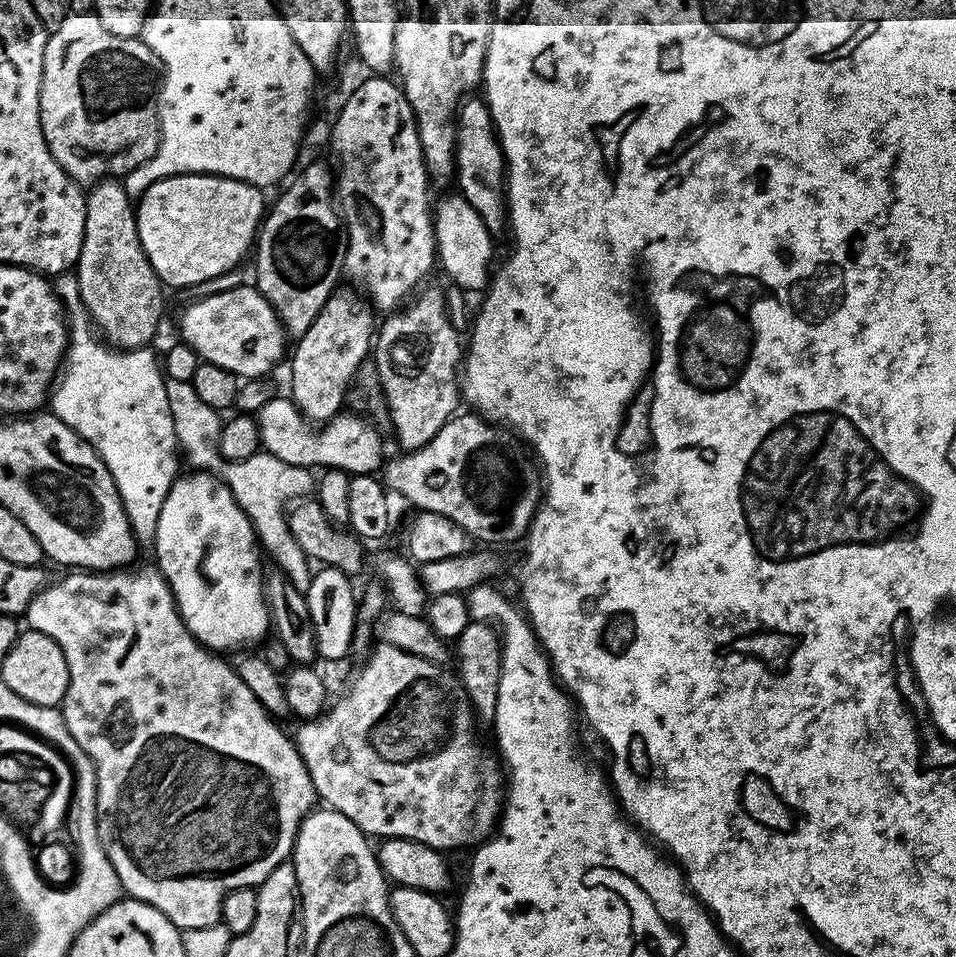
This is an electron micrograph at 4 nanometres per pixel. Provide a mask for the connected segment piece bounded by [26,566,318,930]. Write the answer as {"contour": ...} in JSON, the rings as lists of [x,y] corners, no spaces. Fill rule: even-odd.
{"contour":[[[133,567],[131,570],[113,570],[111,572],[72,570],[67,573],[69,576],[64,576],[61,580],[53,579],[51,583],[45,586],[40,592],[36,593],[36,597],[30,602],[30,606],[26,613],[26,619],[28,619],[27,627],[33,632],[46,634],[51,640],[58,642],[58,646],[66,658],[66,666],[68,667],[68,689],[64,695],[64,703],[62,705],[66,730],[70,730],[70,738],[74,738],[74,742],[78,742],[78,746],[82,746],[82,750],[94,762],[94,766],[96,767],[96,825],[98,826],[98,838],[102,842],[102,850],[106,850],[106,858],[110,858],[110,862],[118,874],[121,889],[123,889],[131,899],[146,902],[150,906],[154,906],[154,910],[166,914],[166,918],[178,929],[205,928],[211,924],[221,923],[220,911],[222,910],[222,902],[230,890],[234,890],[235,888],[256,888],[270,874],[270,870],[274,870],[279,864],[285,863],[285,861],[291,857],[292,847],[296,844],[296,835],[300,829],[300,821],[303,820],[309,812],[313,811],[318,797],[312,785],[310,774],[302,762],[300,752],[296,749],[295,743],[290,739],[289,733],[287,736],[287,734],[275,724],[277,721],[273,719],[267,709],[260,704],[258,698],[251,692],[251,689],[246,686],[242,678],[239,677],[239,674],[236,673],[235,667],[233,667],[231,663],[223,664],[223,662],[220,661],[223,659],[221,659],[217,653],[205,648],[203,644],[199,644],[190,634],[190,630],[184,625],[184,620],[180,617],[180,611],[176,608],[176,600],[172,597],[170,586],[165,582],[159,567],[135,568],[136,567]],[[228,700],[236,700],[236,720],[232,717],[231,712],[227,710]]]}

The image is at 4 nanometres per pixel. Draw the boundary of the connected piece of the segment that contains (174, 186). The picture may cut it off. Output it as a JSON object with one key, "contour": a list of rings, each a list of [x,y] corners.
{"contour":[[[189,174],[186,176],[167,176],[154,182],[138,198],[136,225],[142,250],[150,258],[158,278],[169,289],[185,288],[191,290],[196,284],[206,282],[235,269],[244,255],[249,255],[259,233],[260,225],[266,215],[265,193],[245,180],[232,180],[228,176],[209,176]]]}

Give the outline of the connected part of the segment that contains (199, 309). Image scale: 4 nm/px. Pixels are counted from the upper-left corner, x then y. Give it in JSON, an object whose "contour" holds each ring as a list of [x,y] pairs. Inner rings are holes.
{"contour":[[[255,286],[228,289],[191,302],[180,316],[179,339],[195,349],[201,361],[221,367],[237,378],[264,378],[283,356],[285,359],[284,325],[272,304]]]}

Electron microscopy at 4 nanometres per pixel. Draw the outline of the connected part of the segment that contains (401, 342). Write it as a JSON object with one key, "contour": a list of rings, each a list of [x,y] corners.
{"contour":[[[425,287],[417,291],[399,310],[387,317],[384,325],[379,325],[374,340],[374,363],[380,374],[380,384],[386,401],[387,419],[392,419],[396,440],[404,452],[413,452],[426,446],[446,426],[446,422],[457,415],[456,403],[461,403],[460,381],[462,372],[462,336],[456,333],[452,320],[448,317],[448,304],[436,288]]]}

